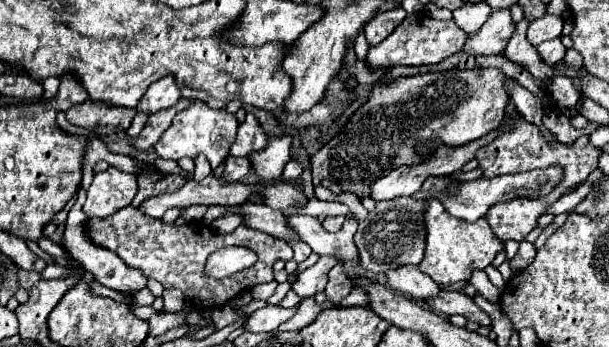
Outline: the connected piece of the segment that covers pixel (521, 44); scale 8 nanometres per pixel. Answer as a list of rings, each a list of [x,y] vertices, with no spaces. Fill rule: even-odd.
[[[525,17],[517,23],[517,31],[515,31],[515,35],[511,37],[511,41],[509,41],[509,45],[507,45],[505,55],[507,55],[509,61],[513,61],[513,63],[525,67],[535,79],[553,79],[553,77],[555,77],[553,67],[545,65],[545,63],[541,61],[537,49],[535,49],[533,45],[529,45],[527,39],[525,39],[525,31],[527,31],[529,23],[531,23],[531,21],[525,19]]]

